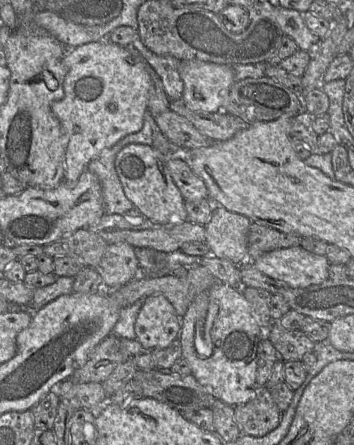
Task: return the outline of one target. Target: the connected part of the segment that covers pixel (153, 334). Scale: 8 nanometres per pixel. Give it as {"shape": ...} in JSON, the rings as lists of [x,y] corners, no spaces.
{"shape":[[[161,294],[143,299],[137,315],[134,330],[136,340],[149,350],[168,347],[178,340],[181,330],[179,317],[170,301]]]}

